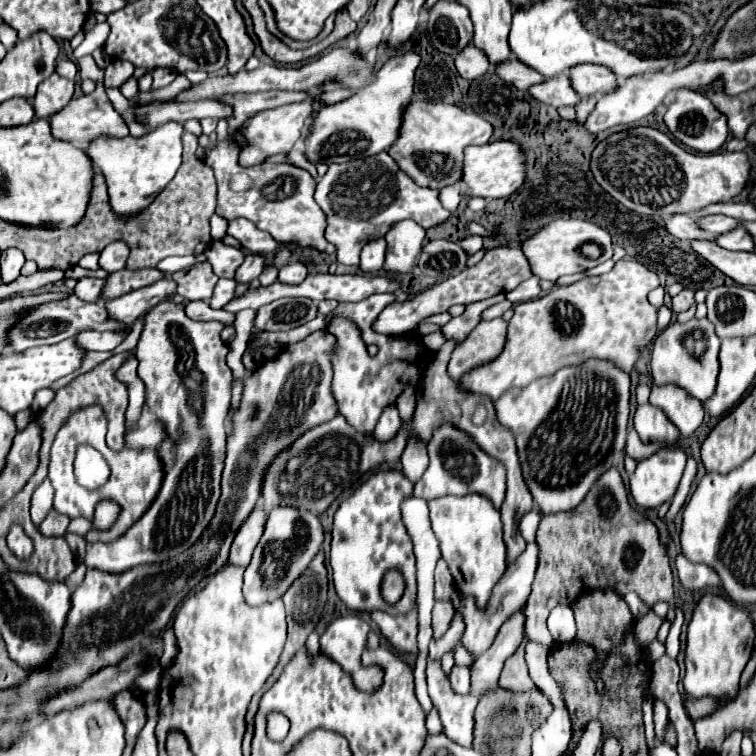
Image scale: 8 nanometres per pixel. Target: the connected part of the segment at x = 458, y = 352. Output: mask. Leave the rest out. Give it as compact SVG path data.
M504 318L484 320L476 330L452 352L452 360L448 364L448 374L454 380L460 380L466 372L492 362L492 358L500 356L504 350L504 340L508 334L508 322Z

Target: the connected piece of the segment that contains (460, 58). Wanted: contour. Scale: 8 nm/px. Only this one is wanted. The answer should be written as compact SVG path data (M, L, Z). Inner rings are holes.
M468 44L468 48L462 48L456 56L456 70L462 78L474 80L490 70L488 56L484 56L484 52L480 52L474 44Z

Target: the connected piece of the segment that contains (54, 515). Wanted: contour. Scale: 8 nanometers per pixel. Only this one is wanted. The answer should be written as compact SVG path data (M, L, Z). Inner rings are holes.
M54 508L48 512L48 516L42 520L42 524L38 524L38 532L42 536L64 536L66 534L66 528L68 528L68 522L70 518L56 512Z

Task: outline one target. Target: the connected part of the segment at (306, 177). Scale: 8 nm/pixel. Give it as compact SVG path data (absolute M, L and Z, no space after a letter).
M220 119L216 128L216 147L204 160L214 170L218 184L216 214L224 218L246 218L254 222L256 228L272 234L272 238L280 244L296 244L300 248L314 248L318 252L335 254L335 246L324 238L326 214L314 202L316 182L310 176L310 172L286 162L264 162L252 168L242 168L238 164L240 146L226 140L227 129L226 119Z

